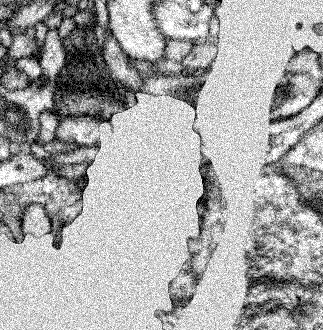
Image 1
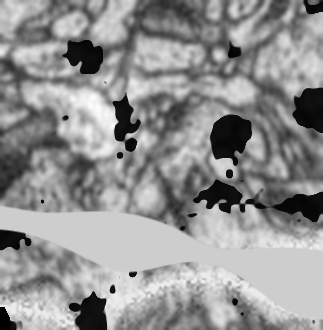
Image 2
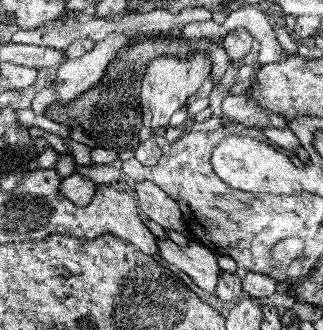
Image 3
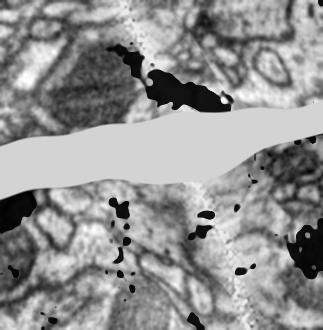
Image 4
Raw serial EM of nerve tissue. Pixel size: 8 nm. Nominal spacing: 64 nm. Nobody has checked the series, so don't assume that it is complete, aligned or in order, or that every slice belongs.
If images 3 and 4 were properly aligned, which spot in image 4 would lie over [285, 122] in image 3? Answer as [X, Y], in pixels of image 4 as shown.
[236, 46]

